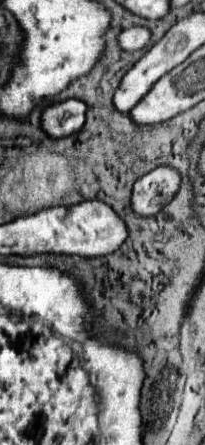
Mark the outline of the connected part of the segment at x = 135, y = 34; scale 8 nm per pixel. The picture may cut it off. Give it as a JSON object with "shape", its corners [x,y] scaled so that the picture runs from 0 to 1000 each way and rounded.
{"shape":[[[634,61],[634,65],[595,70],[576,88],[585,88],[595,110],[615,110],[615,115],[673,115],[673,110],[702,110],[732,97],[741,70],[712,65],[712,61]]]}

